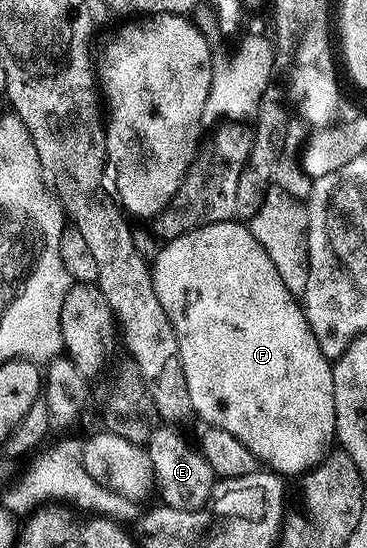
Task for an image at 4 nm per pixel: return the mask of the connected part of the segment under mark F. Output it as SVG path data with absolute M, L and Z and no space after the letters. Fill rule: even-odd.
M238 220L217 222L171 238L152 259L152 273L156 296L160 296L160 304L164 312L168 312L168 320L172 320L172 328L180 344L180 364L184 368L184 380L188 380L191 411L195 415L199 414L204 420L203 423L224 428L224 432L232 432L232 436L243 442L258 457L259 463L273 473L283 476L289 474L302 476L306 471L313 470L326 457L328 447L331 445L329 442L335 437L334 368L331 359L326 358L324 352L320 352L320 344L316 336L312 336L312 328L308 324L306 313L302 311L301 301L295 294L288 292L288 288L284 288L284 280L280 280L272 259L268 257L268 252L264 252L264 248L256 240L249 225Z

